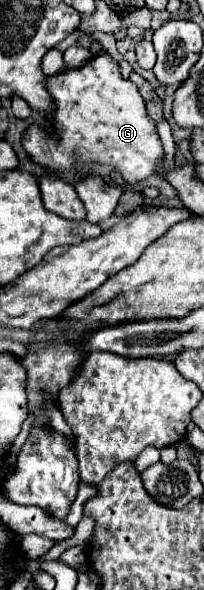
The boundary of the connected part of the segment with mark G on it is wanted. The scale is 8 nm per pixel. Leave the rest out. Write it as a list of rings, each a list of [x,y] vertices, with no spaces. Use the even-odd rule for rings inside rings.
[[[108,54],[94,56],[82,68],[50,76],[48,92],[56,102],[52,126],[58,136],[46,134],[42,126],[30,126],[22,138],[26,152],[38,164],[60,172],[76,160],[84,164],[94,160],[114,166],[130,184],[148,178],[150,172],[162,174],[164,150],[156,124],[146,112],[136,84],[120,76],[118,64]]]

